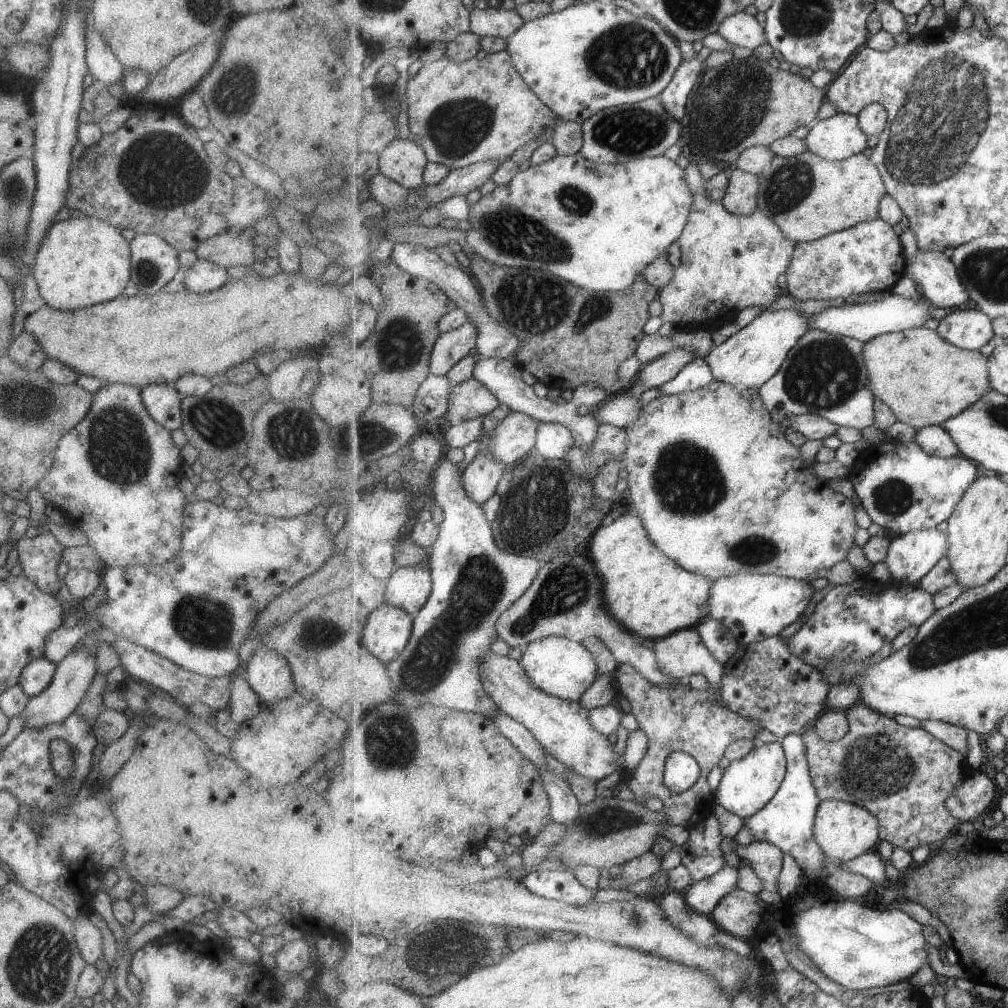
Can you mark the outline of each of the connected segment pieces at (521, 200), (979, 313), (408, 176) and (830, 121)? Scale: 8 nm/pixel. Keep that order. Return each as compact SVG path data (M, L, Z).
M581 152L573 155L558 154L550 162L541 165L532 164L529 169L518 172L509 183L500 185L492 194L486 195L474 204L471 208L471 216L468 218L471 228L466 231L468 233L467 242L474 252L490 259L495 264L548 270L548 272L573 282L576 286L591 291L623 291L629 289L638 280L638 277L645 272L645 268L652 265L657 258L666 255L668 248L685 233L694 203L695 194L687 177L687 169L682 168L678 162L666 155L634 159L629 163L602 165L588 160Z
M980 308L950 313L940 320L938 330L952 344L973 351L980 350L996 336L994 319Z
M398 138L381 153L381 172L411 190L419 189L425 182L425 172L430 164L426 149L412 138Z
M843 113L816 123L805 141L810 151L831 161L852 158L868 148L870 135L862 128L859 115Z

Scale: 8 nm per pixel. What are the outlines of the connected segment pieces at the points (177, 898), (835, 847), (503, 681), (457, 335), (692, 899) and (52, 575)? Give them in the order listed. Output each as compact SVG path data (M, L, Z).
M164 885L147 887L145 892L147 900L142 907L148 908L135 909L134 920L138 922L138 928L142 928L150 920L164 916L164 912L176 908L185 897L181 890Z
M826 799L819 808L815 835L832 860L845 863L877 849L881 842L881 822L862 805Z
M493 652L482 659L485 660L483 677L487 691L497 700L504 713L530 728L558 761L567 765L572 772L597 781L619 771L621 767L615 744L594 726L591 710L582 701L548 694L534 682L520 660Z
M472 318L460 329L442 333L433 352L431 372L447 375L463 358L476 352L479 326Z
M726 865L713 877L694 882L687 889L686 900L693 911L712 916L726 896L740 888L741 869Z
M50 532L34 538L22 537L14 545L19 552L19 562L26 575L40 590L57 595L62 581L56 570L63 560L60 542Z

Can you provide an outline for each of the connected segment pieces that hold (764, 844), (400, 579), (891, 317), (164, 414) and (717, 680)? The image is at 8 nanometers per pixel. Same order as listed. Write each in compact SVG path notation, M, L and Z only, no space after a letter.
M754 840L748 846L737 844L737 851L741 858L746 858L756 869L766 889L777 890L778 878L784 870L785 850L770 841Z
M431 565L399 567L388 579L387 602L417 617L429 604L434 590Z
M891 293L882 301L870 304L848 304L844 307L835 307L819 315L812 315L811 325L814 329L830 331L832 334L857 338L867 343L886 333L897 333L906 329L923 327L927 320L932 318L932 304L928 300L911 300L902 295Z
M172 383L143 386L141 397L150 416L170 432L180 429L183 423L181 394Z
M698 626L679 630L658 640L655 649L660 668L666 675L684 682L696 674L705 674L722 690L727 664L713 656Z

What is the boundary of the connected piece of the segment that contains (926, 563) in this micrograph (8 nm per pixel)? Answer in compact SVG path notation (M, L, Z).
M941 527L920 529L899 535L893 540L886 560L892 572L892 580L906 584L921 583L923 578L929 575L944 557L948 556L950 547L948 531L943 532Z

